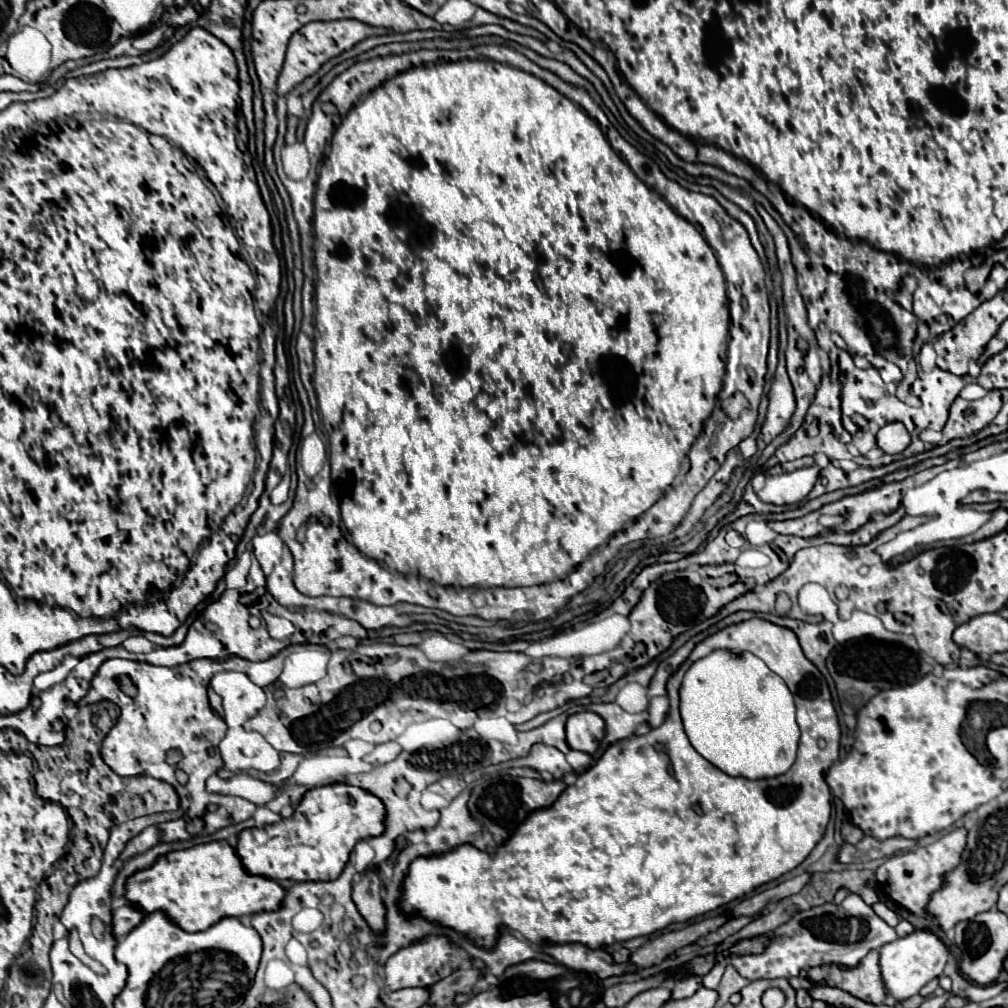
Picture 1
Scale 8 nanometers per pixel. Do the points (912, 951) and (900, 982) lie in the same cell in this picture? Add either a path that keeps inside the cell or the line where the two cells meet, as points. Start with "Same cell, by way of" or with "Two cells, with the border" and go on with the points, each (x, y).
Same cell, by way of (901, 966)

